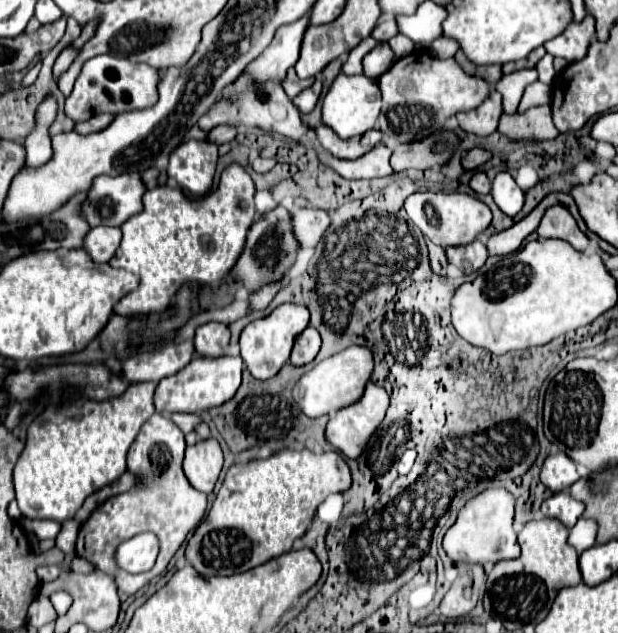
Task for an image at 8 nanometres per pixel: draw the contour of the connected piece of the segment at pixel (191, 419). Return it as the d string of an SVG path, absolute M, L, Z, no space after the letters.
M171 414L171 420L185 432L193 432L197 424L201 424L201 416L199 414Z

